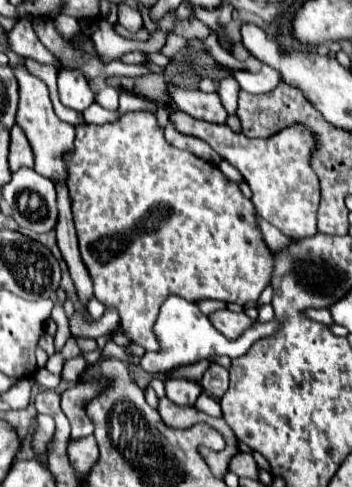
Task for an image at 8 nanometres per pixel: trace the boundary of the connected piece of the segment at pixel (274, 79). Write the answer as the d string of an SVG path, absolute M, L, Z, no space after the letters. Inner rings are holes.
M263 64L263 68L259 72L247 72L247 70L235 70L234 72L232 69L232 76L239 82L239 86L243 90L253 92L253 94L269 92L281 82L281 74L267 64Z

